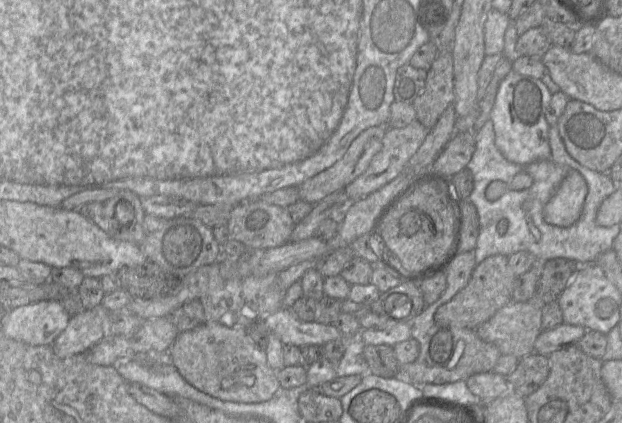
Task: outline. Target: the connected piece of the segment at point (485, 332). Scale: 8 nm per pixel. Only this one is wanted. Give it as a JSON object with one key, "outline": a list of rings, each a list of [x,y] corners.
{"outline":[[[535,295],[529,301],[509,301],[488,321],[481,324],[476,332],[485,342],[498,347],[501,355],[512,355],[519,359],[534,352],[534,343],[542,332],[541,311],[543,304]]]}

